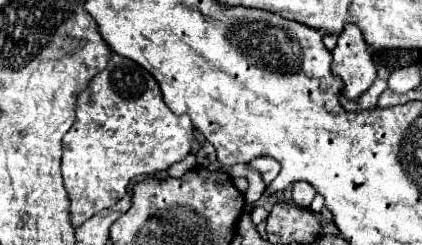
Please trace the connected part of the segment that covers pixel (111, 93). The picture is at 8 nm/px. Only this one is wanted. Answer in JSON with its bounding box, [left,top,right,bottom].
[62,55,194,227]

